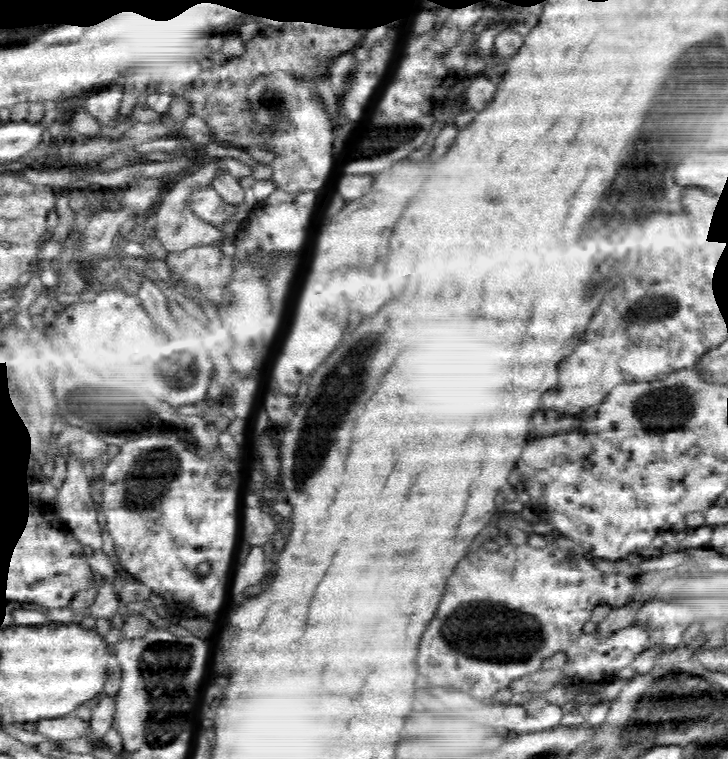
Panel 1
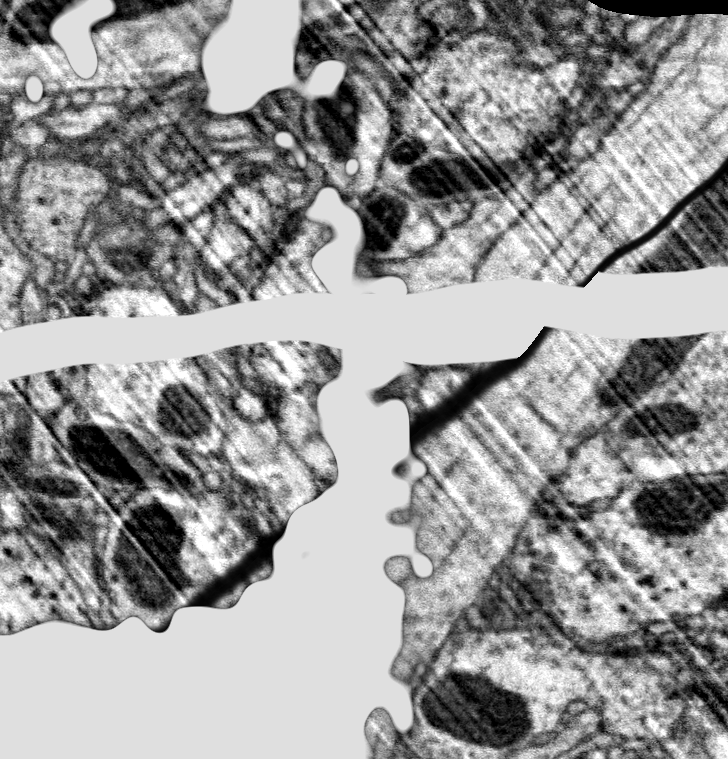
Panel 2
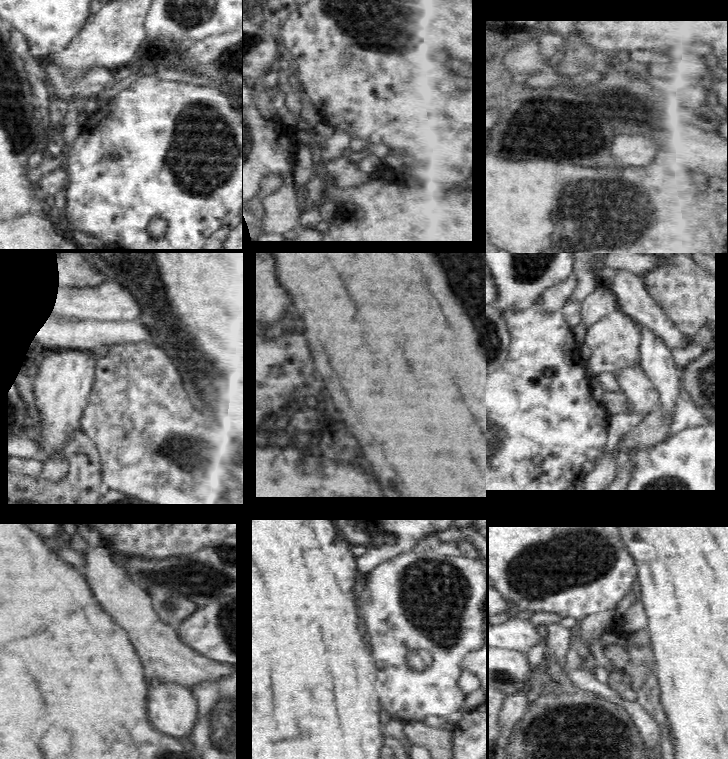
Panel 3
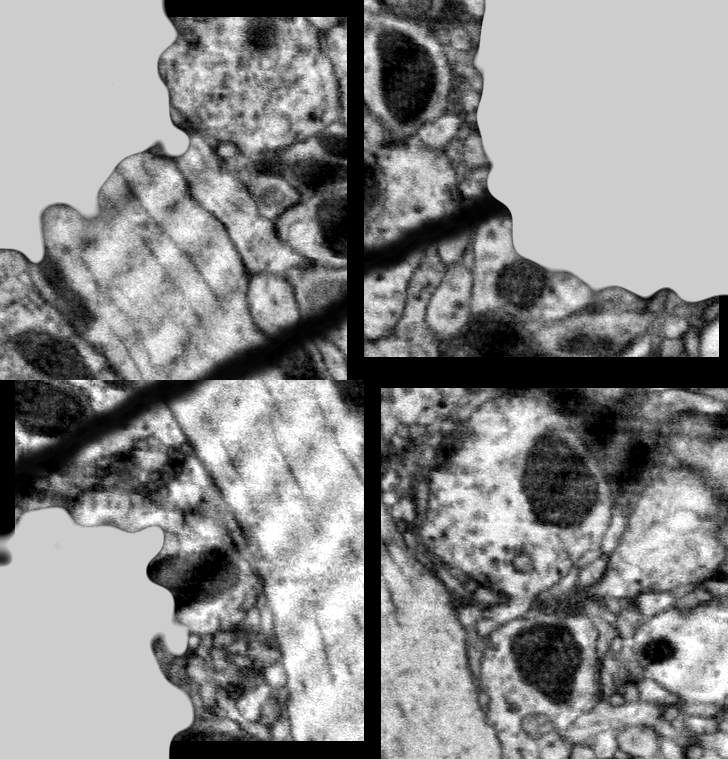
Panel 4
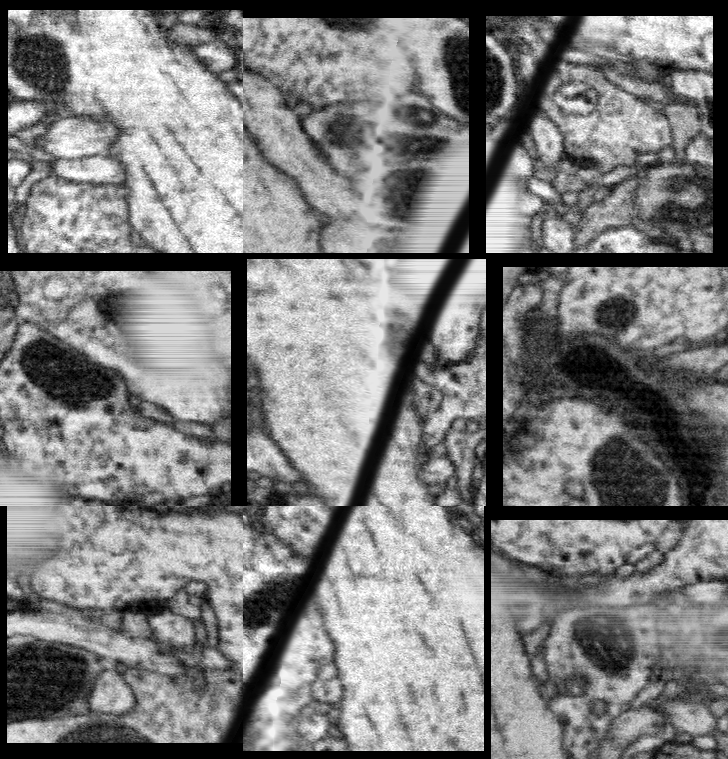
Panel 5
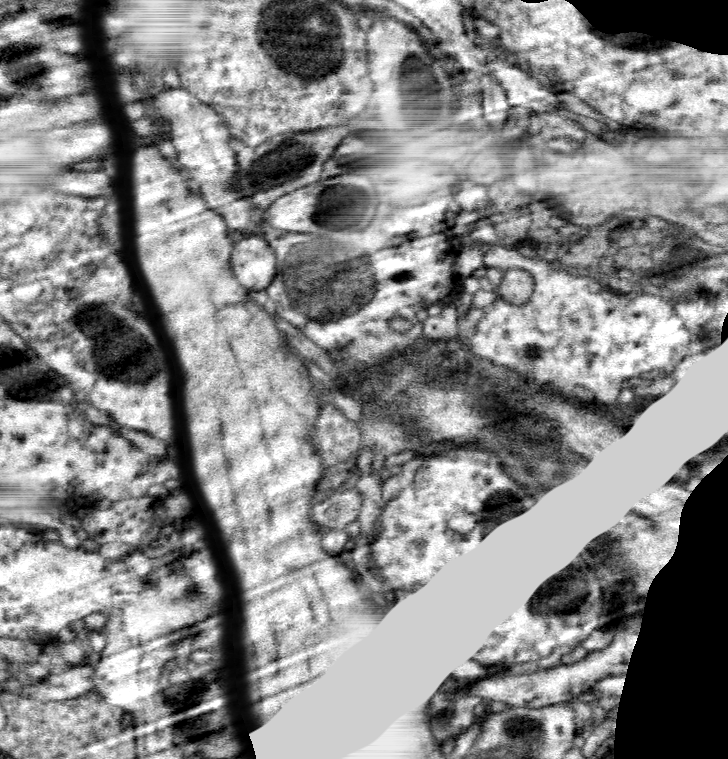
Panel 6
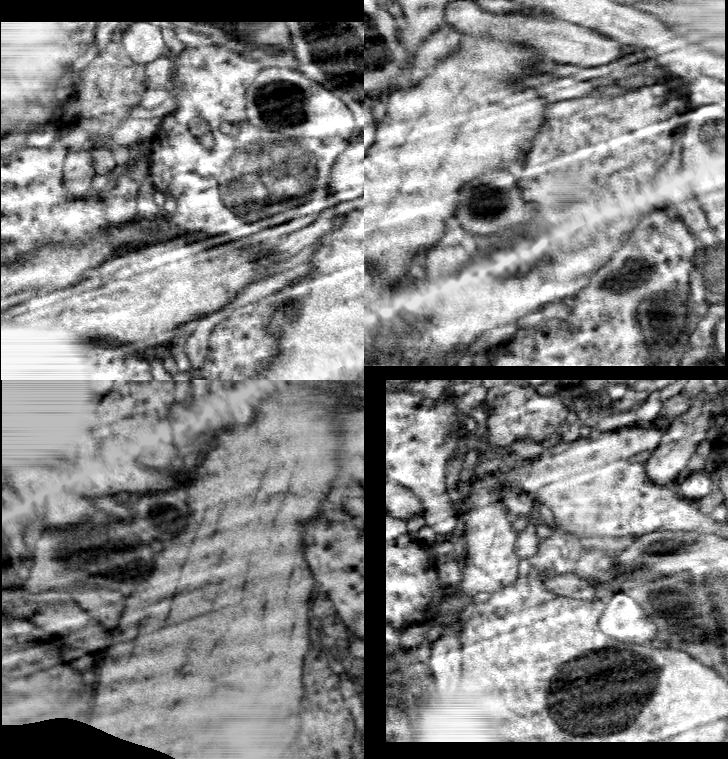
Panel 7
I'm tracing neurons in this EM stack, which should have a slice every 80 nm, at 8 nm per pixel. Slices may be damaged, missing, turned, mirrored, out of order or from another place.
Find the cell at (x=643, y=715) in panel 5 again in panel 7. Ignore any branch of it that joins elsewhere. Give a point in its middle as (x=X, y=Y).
(x=81, y=631)

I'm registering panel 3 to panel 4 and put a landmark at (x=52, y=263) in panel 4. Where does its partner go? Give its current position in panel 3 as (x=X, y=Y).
(x=213, y=374)

